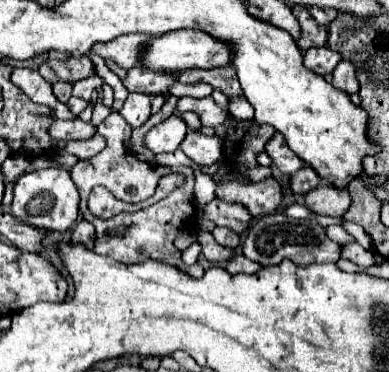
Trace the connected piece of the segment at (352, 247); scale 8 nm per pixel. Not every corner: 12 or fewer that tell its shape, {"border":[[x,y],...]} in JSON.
{"border":[[357,242],[345,244],[341,258],[361,268],[373,266],[373,252]]}

